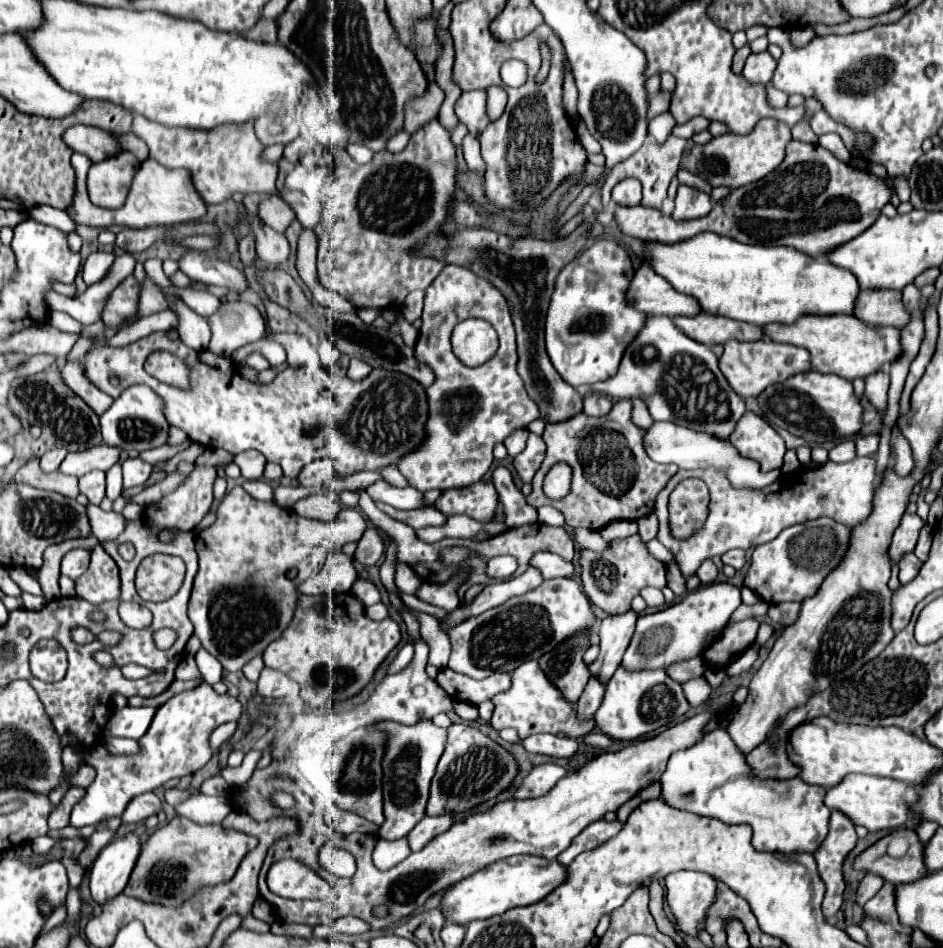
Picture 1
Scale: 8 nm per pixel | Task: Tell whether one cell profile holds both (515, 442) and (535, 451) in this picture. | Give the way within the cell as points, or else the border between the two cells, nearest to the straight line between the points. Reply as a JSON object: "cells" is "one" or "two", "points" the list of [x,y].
{"cells":"two","points":[[514,458],[517,455],[519,455],[519,453],[521,453],[521,451],[523,451],[523,449],[526,447],[526,442],[530,433]]}

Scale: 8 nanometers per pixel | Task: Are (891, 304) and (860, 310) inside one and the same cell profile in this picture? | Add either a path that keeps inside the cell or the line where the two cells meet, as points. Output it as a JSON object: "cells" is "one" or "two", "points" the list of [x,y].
{"cells":"one","points":[[876,306]]}

